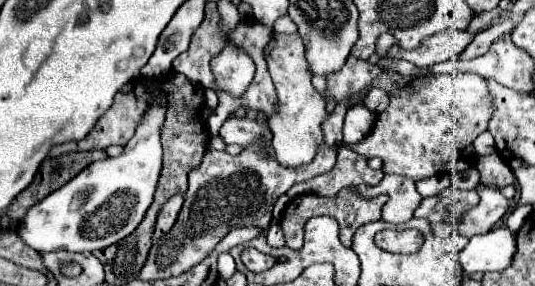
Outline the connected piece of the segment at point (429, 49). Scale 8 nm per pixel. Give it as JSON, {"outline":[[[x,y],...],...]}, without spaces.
{"outline":[[[451,30],[437,32],[435,36],[429,36],[427,40],[423,40],[423,44],[415,50],[405,52],[397,45],[393,45],[387,55],[391,58],[409,60],[409,62],[417,64],[419,68],[429,68],[437,62],[445,62],[445,60],[455,58],[459,52],[463,52],[469,46],[473,36],[475,34],[461,30],[461,44],[459,44],[459,38],[455,38],[455,34]]]}

